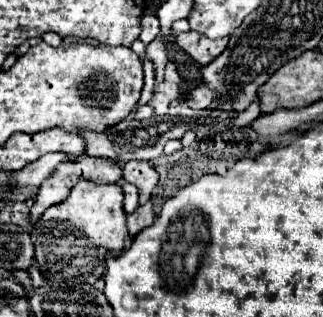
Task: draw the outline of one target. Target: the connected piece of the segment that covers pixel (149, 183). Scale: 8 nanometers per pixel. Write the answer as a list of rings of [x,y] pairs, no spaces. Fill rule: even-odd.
[[[131,160],[123,164],[123,176],[125,180],[129,180],[139,188],[139,204],[145,204],[151,198],[151,192],[159,180],[159,174],[155,172],[155,168],[149,162],[139,160]]]

